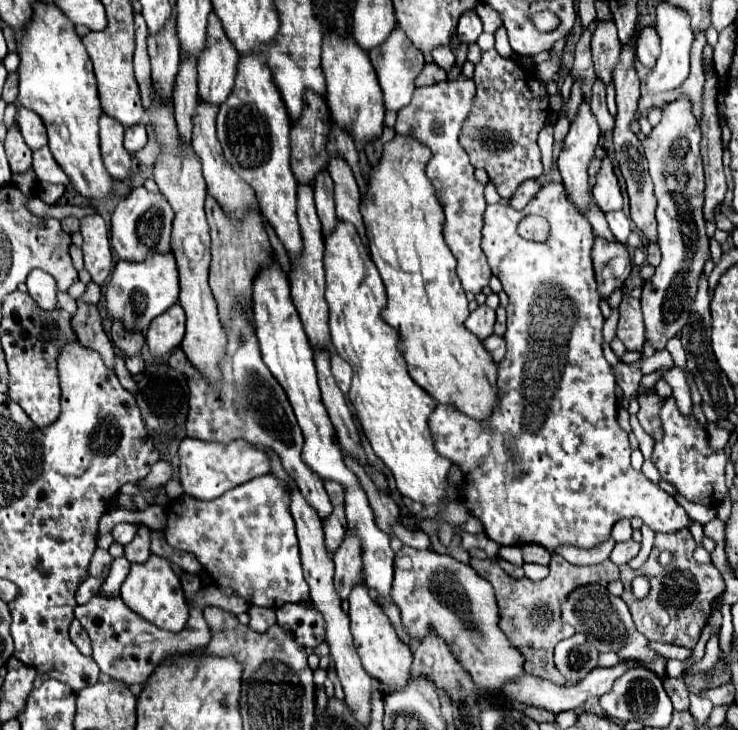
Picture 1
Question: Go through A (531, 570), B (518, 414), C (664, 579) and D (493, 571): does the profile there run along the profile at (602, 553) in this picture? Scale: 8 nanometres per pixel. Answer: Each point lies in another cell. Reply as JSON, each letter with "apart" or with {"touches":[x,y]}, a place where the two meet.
{"A":"apart","B":{"touches":[580,547]},"C":"apart","D":{"touches":[578,564]}}

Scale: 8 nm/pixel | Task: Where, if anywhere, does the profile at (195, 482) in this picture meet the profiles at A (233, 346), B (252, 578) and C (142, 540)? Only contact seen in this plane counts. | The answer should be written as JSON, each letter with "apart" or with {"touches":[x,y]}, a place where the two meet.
{"A":{"touches":[221,443]},"B":{"touches":[225,491]},"C":"apart"}

